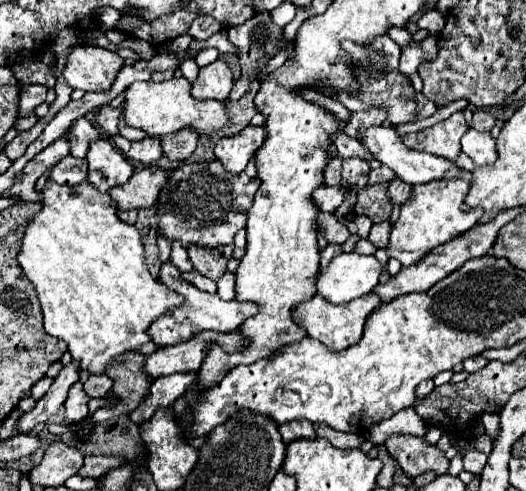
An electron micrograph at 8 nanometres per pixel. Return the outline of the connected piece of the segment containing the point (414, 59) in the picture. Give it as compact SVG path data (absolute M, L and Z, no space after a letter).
M427 37L421 43L411 41L411 45L403 49L399 71L409 77L409 81L415 87L415 91L423 89L423 81L421 81L421 77L417 73L419 65L425 63L425 61L431 61L433 57L437 57L437 39L435 37Z

